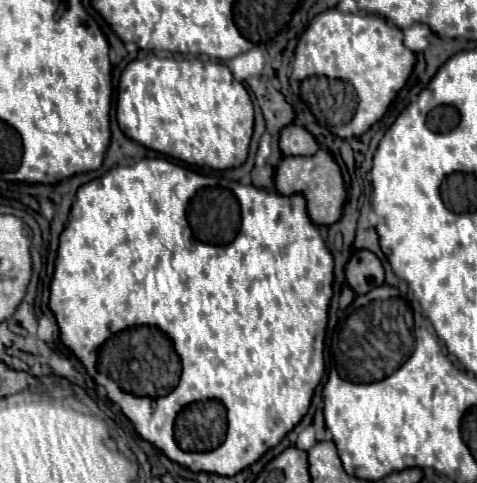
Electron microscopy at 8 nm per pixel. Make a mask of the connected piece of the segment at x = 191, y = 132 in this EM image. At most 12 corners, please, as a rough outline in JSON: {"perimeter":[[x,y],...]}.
{"perimeter":[[149,54],[121,74],[127,138],[225,170],[253,104],[223,62]]}

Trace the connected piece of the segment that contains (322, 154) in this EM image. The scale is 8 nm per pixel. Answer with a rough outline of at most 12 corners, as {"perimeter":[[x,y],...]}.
{"perimeter":[[325,148],[287,156],[275,184],[309,198],[315,224],[341,218],[347,198],[339,164]]}

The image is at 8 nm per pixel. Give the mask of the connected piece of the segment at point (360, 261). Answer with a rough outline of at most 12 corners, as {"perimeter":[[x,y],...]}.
{"perimeter":[[355,250],[345,278],[357,294],[383,284],[385,270],[371,250]]}

